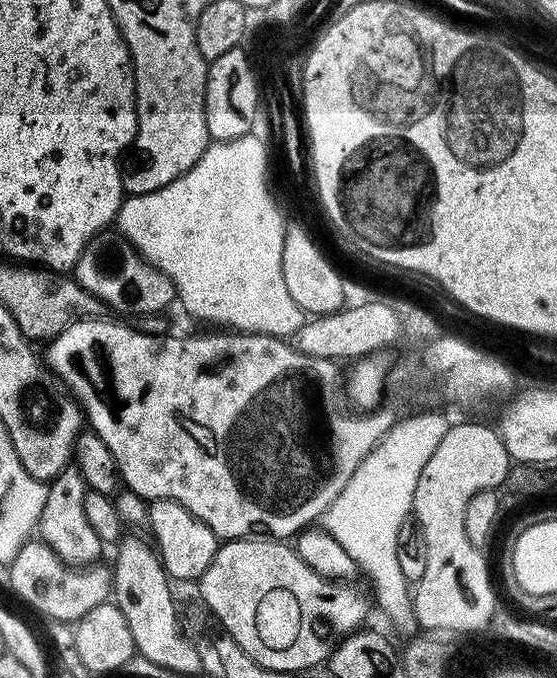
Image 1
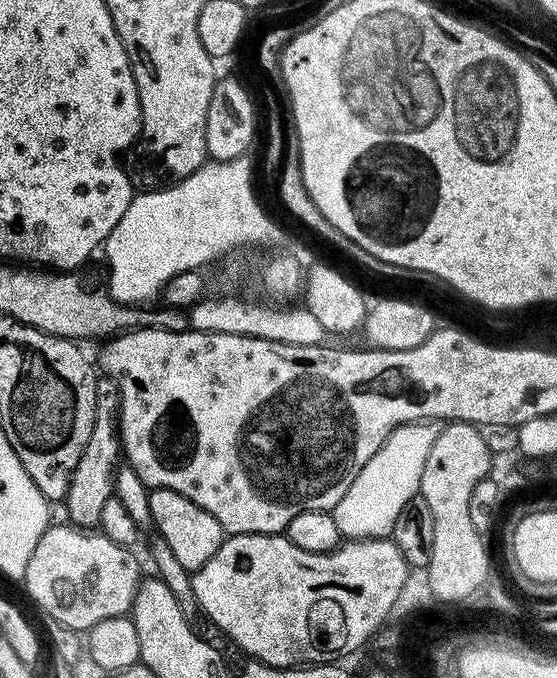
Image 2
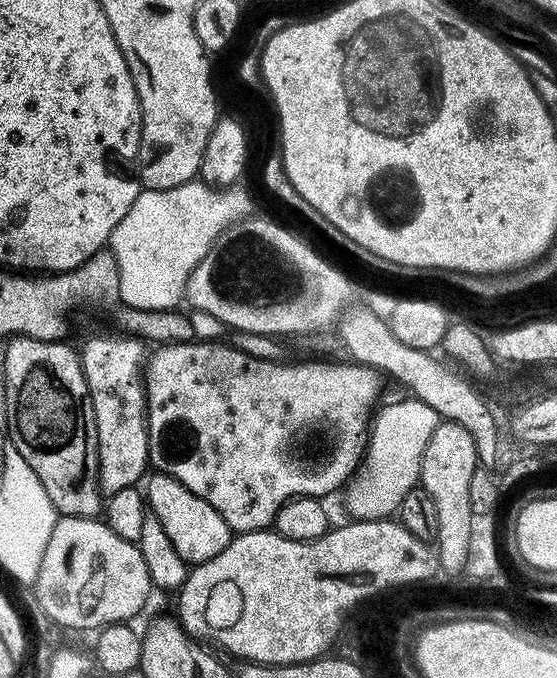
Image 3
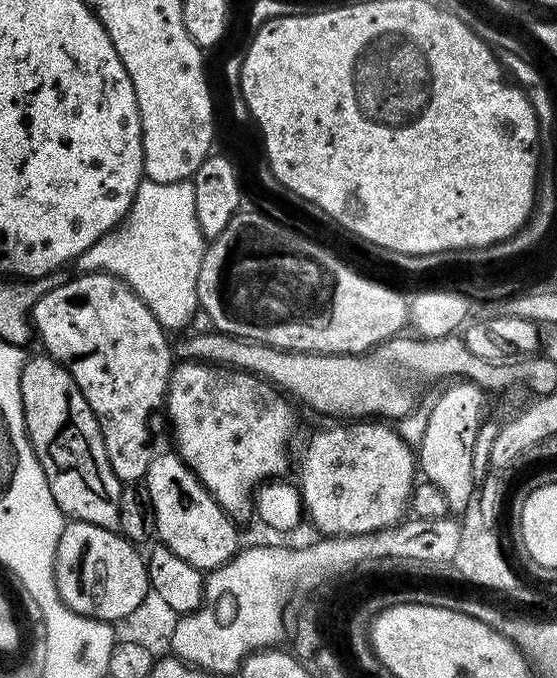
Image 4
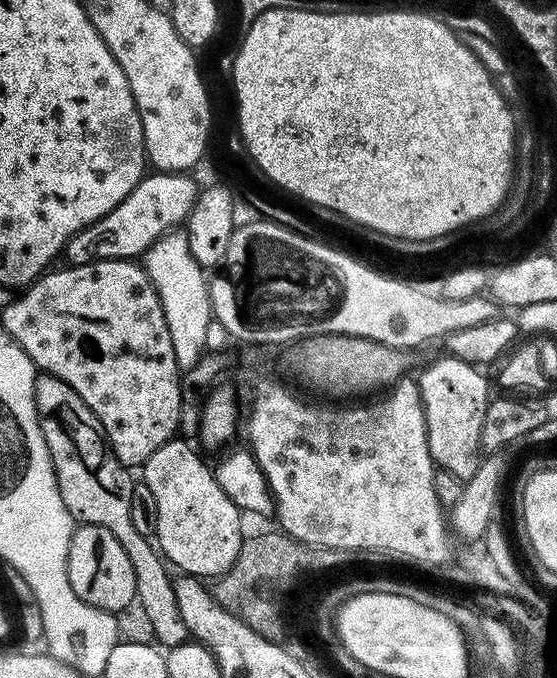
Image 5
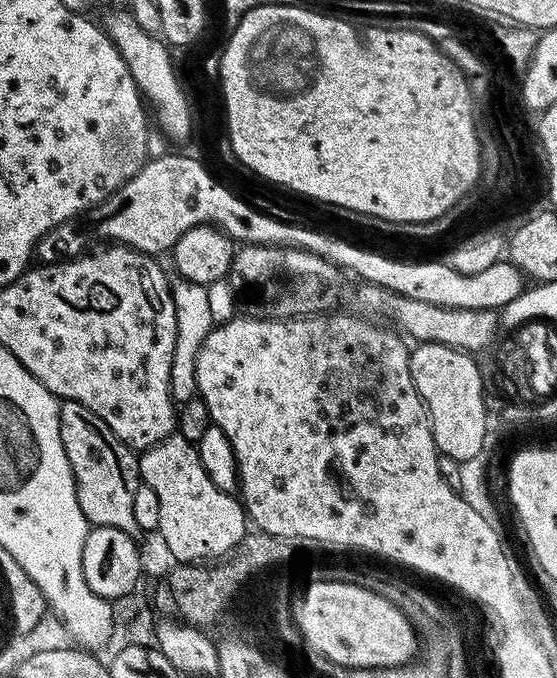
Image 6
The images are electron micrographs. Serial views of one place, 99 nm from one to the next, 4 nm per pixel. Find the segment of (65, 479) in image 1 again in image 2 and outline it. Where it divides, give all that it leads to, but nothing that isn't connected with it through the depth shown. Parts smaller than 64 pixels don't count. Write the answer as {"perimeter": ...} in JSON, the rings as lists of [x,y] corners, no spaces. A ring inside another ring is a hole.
{"perimeter":[[[108,378],[101,379],[96,386],[94,430],[90,430],[90,442],[86,442],[86,450],[82,450],[82,458],[78,458],[78,466],[72,475],[66,497],[69,516],[67,519],[79,529],[95,529],[102,518],[102,505],[106,502],[106,498],[114,495],[116,469],[122,460],[118,427],[119,410],[120,398],[115,383]]]}

